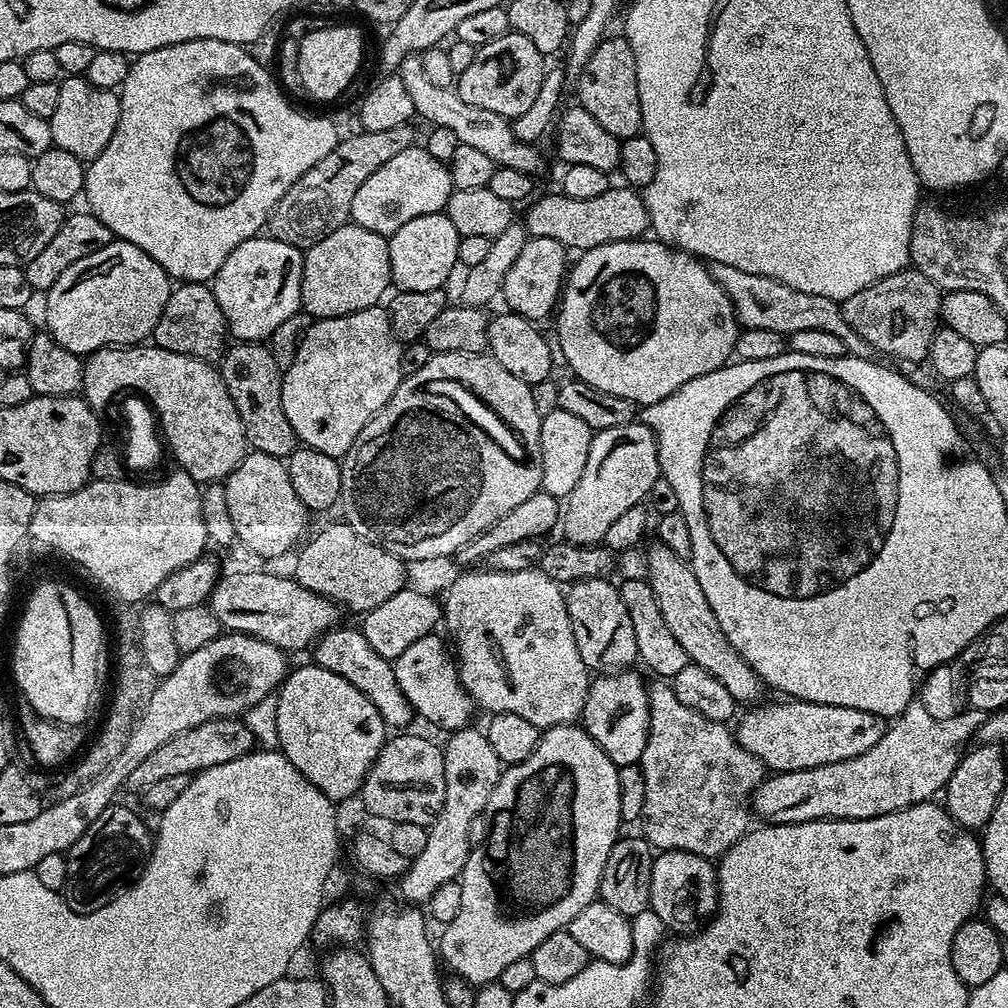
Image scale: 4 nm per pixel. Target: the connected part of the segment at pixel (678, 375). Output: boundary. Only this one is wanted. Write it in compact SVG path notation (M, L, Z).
M655 238L610 242L579 253L566 273L566 279L558 301L558 315L555 320L556 332L560 335L558 352L559 355L560 352L564 355L565 362L572 367L571 375L606 394L614 394L631 400L637 406L657 404L659 400L665 400L667 396L674 394L674 390L678 390L686 382L724 367L733 359L736 351L738 321L736 311L732 308L728 295L718 286L718 282L714 282L714 278L708 273L707 267L691 252L661 244Z

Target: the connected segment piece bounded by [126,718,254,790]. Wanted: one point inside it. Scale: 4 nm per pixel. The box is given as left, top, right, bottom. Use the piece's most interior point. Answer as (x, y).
(210, 743)

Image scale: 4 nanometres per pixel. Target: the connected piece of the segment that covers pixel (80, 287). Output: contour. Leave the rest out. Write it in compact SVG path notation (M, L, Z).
M125 240L112 243L86 254L82 262L74 262L46 294L44 320L48 335L66 350L81 358L99 348L136 346L155 333L158 318L166 310L173 281L168 272L138 246Z

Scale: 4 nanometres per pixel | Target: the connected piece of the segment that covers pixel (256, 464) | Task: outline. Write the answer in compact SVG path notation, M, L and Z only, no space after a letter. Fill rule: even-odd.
M255 450L249 451L242 458L240 465L223 481L222 486L226 490L226 503L230 506L230 519L234 522L237 541L241 545L244 543L254 555L284 556L301 543L300 535L304 532L306 509L298 494L294 494L294 482L290 482L288 465L281 457Z

